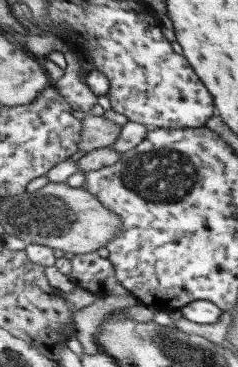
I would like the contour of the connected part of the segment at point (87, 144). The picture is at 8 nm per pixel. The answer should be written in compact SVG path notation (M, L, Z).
M86 114L82 119L83 138L79 148L84 154L114 145L122 133L120 125L103 116Z

